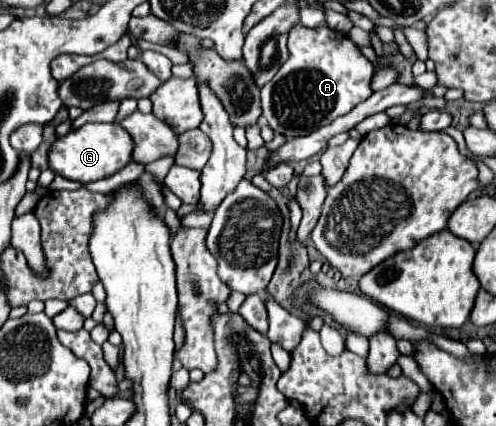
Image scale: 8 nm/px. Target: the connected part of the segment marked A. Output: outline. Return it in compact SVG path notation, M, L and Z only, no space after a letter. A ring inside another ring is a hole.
M297 24L289 32L289 58L287 58L287 62L283 62L283 66L273 76L273 80L267 82L261 90L263 118L267 120L267 124L273 132L285 134L287 138L309 134L315 128L321 128L323 124L331 124L331 120L343 116L343 112L349 112L351 108L355 108L355 104L367 100L367 96L371 96L371 90L369 90L371 76L373 76L371 62L359 52L357 44L347 34L335 32L327 26L309 30L301 24Z

